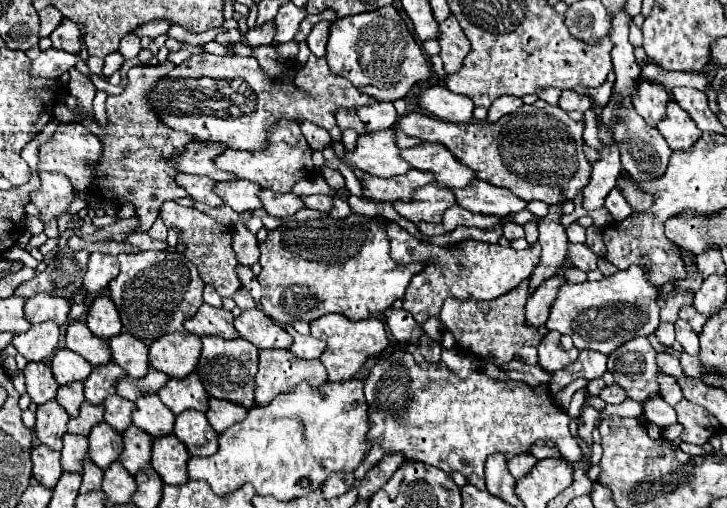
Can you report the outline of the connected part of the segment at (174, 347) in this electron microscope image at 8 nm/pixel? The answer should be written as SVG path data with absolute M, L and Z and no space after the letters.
M169 333L159 337L149 347L149 365L169 377L183 379L191 375L199 363L201 339L195 335Z

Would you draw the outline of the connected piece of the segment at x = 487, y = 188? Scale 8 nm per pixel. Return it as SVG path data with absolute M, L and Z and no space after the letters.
M475 179L469 187L455 189L455 201L459 207L471 211L471 213L481 213L481 215L495 215L495 217L505 217L509 213L517 213L525 209L525 201L515 197L507 189L491 187L491 183L483 183Z

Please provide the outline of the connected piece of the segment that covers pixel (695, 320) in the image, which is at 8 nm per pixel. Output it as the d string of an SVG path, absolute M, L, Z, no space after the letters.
M683 307L683 309L679 311L679 317L681 317L683 321L687 321L687 323L693 327L695 333L699 333L699 331L703 329L703 323L707 321L707 317L701 315L695 307Z

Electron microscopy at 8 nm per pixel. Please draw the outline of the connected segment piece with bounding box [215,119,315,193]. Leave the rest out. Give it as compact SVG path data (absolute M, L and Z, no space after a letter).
M279 119L275 127L271 127L271 133L267 133L267 147L263 151L233 151L227 149L223 155L215 159L215 167L221 171L233 173L239 179L253 181L261 185L263 189L271 189L277 193L289 193L293 185L305 177L311 177L315 171L315 165L311 161L311 147L307 147L307 141L303 139L299 123L291 123L289 119Z

